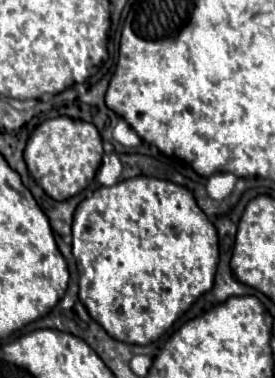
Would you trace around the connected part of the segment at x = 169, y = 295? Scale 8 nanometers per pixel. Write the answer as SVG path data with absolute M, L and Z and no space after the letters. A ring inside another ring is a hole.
M137 176L131 180L117 182L115 186L109 186L109 188L101 186L91 194L91 198L85 198L77 206L75 218L73 218L73 256L75 256L77 268L79 268L79 300L85 304L91 318L115 340L121 340L127 344L151 344L153 340L163 336L173 326L173 322L183 312L187 312L201 294L205 294L213 288L213 280L215 280L215 272L217 272L217 264L219 264L219 240L217 240L215 226L209 222L209 218L197 206L193 194L187 188L167 182L167 180Z

